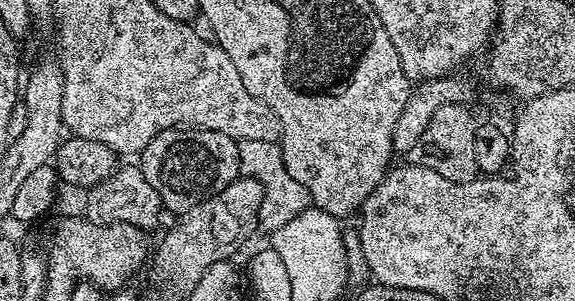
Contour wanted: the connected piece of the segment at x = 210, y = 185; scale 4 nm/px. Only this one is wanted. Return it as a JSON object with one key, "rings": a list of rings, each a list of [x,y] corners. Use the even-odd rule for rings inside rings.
{"rings":[[[192,127],[168,129],[155,135],[139,154],[139,168],[147,183],[159,191],[162,206],[173,215],[185,213],[195,203],[214,197],[242,176],[239,144],[234,138],[219,131]]]}

